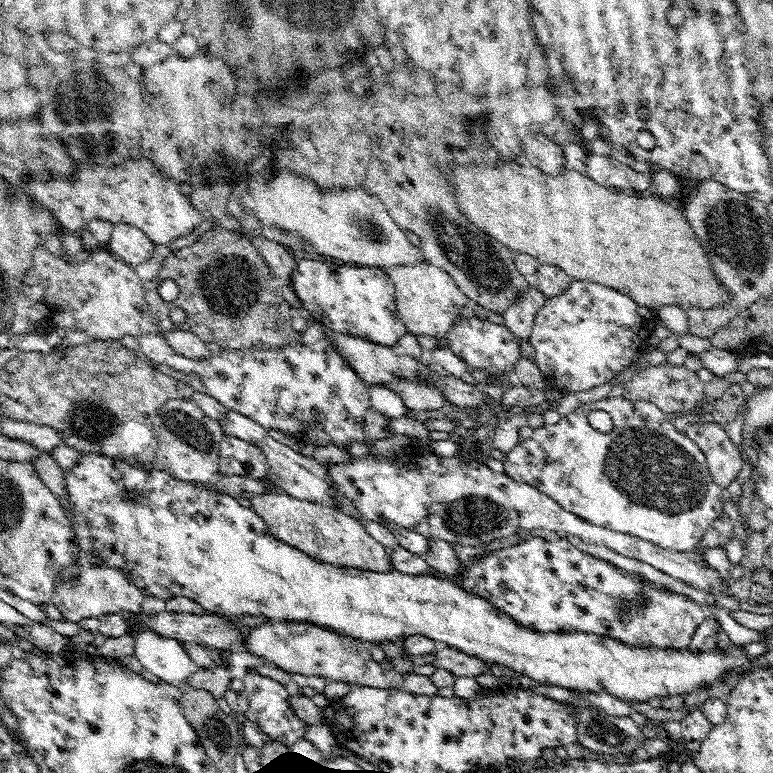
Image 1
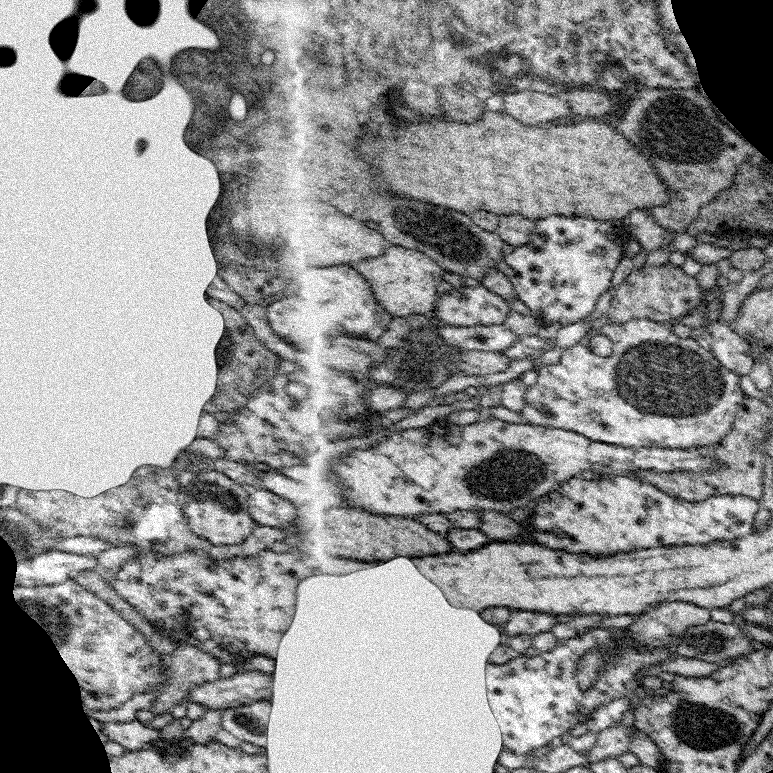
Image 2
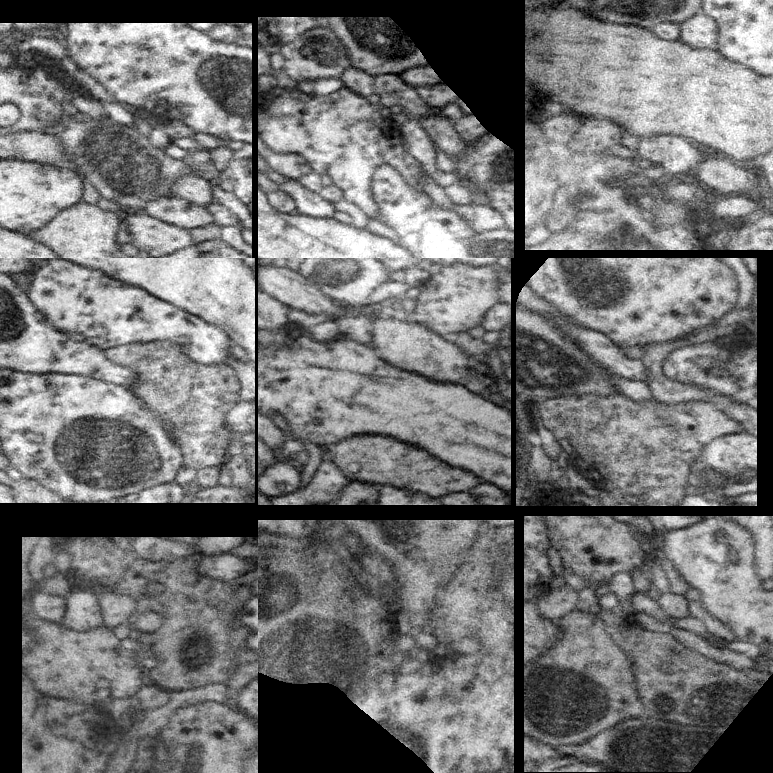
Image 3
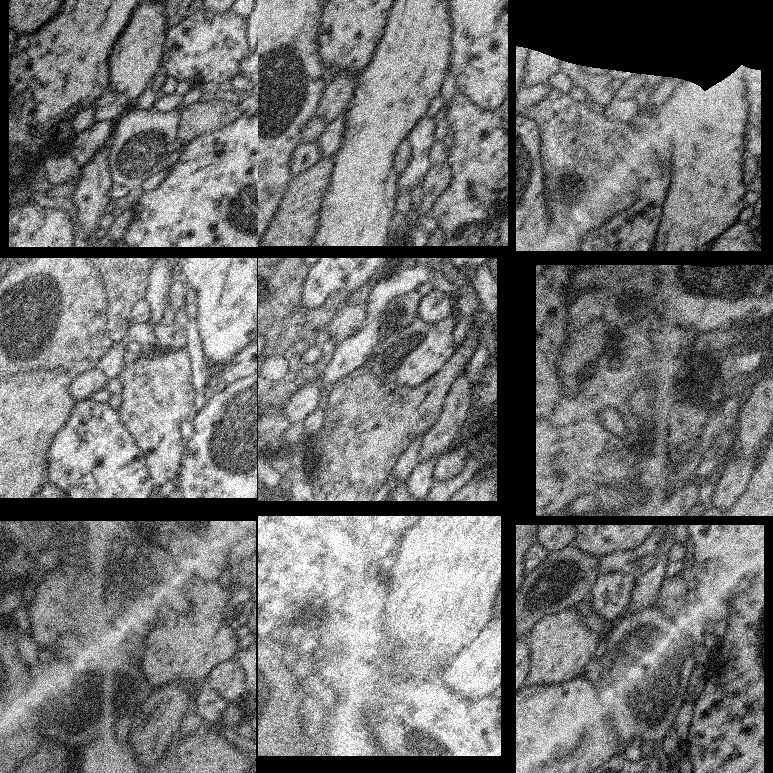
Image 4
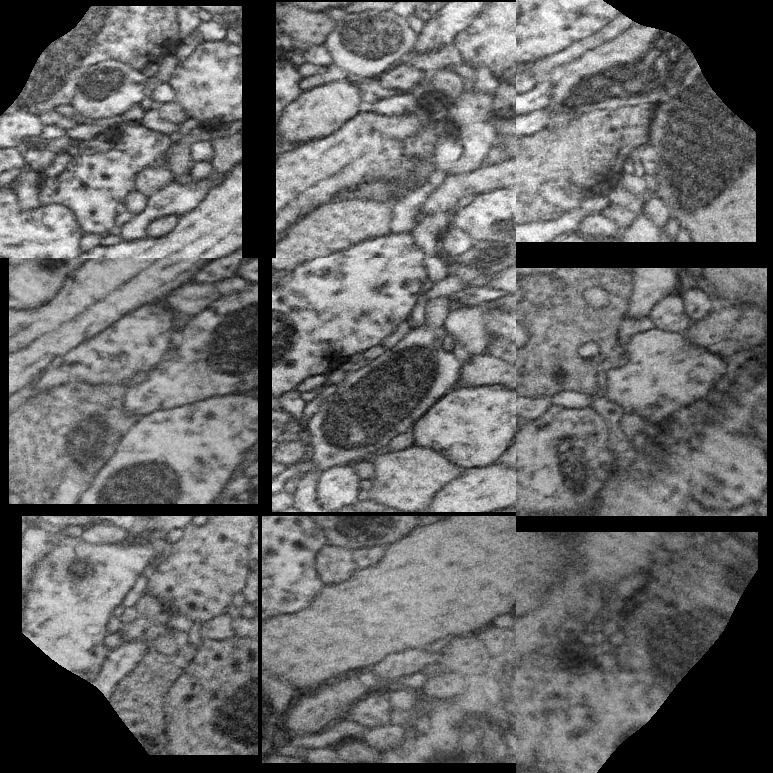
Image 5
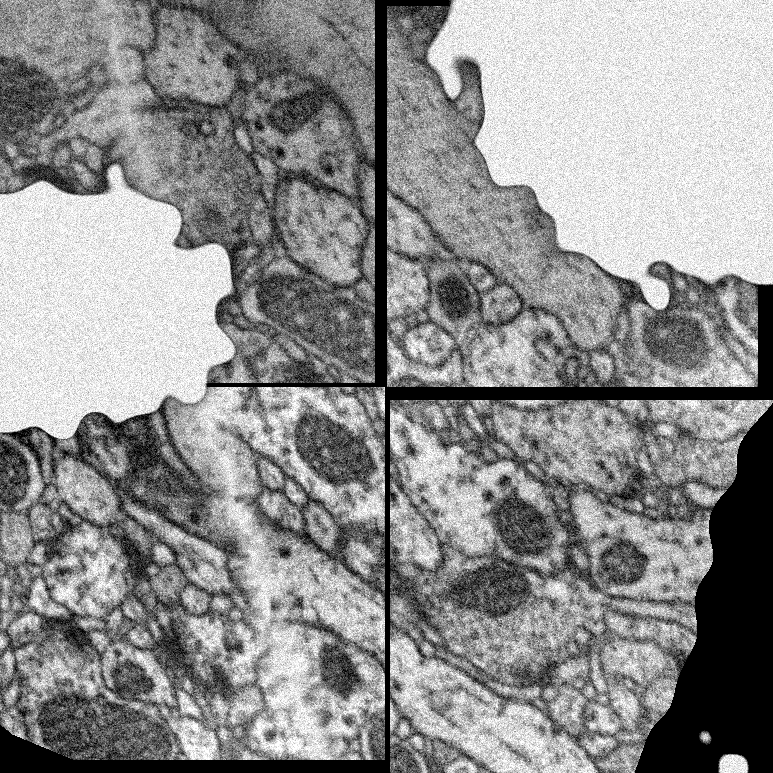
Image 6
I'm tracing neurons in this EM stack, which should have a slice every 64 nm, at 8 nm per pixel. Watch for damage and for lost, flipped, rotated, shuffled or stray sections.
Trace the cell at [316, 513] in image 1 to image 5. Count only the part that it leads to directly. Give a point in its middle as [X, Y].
[333, 225]

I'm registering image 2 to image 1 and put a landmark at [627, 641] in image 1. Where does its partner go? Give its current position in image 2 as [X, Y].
[691, 548]

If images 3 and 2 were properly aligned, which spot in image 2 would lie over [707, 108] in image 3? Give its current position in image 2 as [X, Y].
[549, 163]

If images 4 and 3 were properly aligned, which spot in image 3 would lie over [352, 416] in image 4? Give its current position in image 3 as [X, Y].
[646, 468]

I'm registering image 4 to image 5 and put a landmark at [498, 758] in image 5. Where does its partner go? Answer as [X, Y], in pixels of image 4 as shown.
[594, 480]

